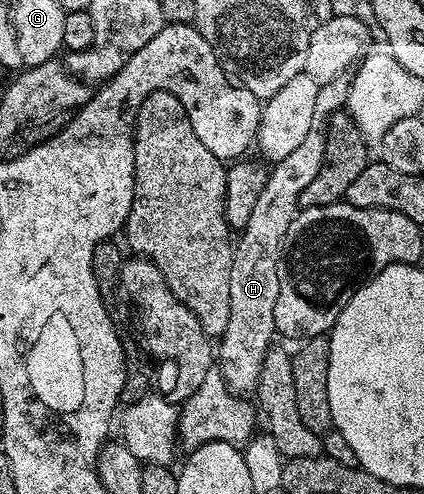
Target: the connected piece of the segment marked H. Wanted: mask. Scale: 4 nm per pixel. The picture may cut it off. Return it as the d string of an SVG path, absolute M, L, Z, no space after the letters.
M339 74L320 85L313 107L313 128L309 128L305 141L291 155L270 167L265 188L261 188L261 196L253 204L253 216L249 216L249 224L240 233L243 235L240 238L238 235L234 243L233 272L229 272L229 324L225 324L225 332L217 342L217 368L236 396L247 396L254 391L261 376L261 364L273 345L271 337L276 337L273 308L277 308L279 257L285 232L289 232L289 224L293 224L301 209L301 192L309 188L321 168L327 139L325 124L346 107L350 86L347 74Z

